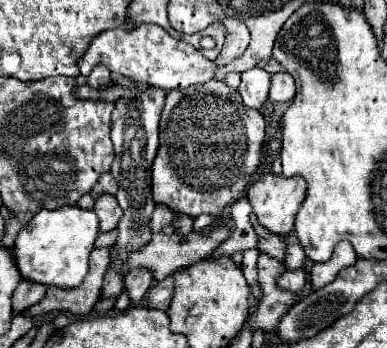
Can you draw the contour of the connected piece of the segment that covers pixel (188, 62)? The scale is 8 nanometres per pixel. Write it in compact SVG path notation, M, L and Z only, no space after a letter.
M124 25L112 31L100 33L88 47L86 55L80 59L80 71L82 75L90 75L92 67L98 63L104 63L110 67L110 71L122 73L134 81L144 81L154 87L160 87L164 91L172 89L186 89L190 85L206 83L214 77L216 63L206 59L198 49L192 45L178 41L170 37L162 27L158 25L140 25L134 31L128 31Z

